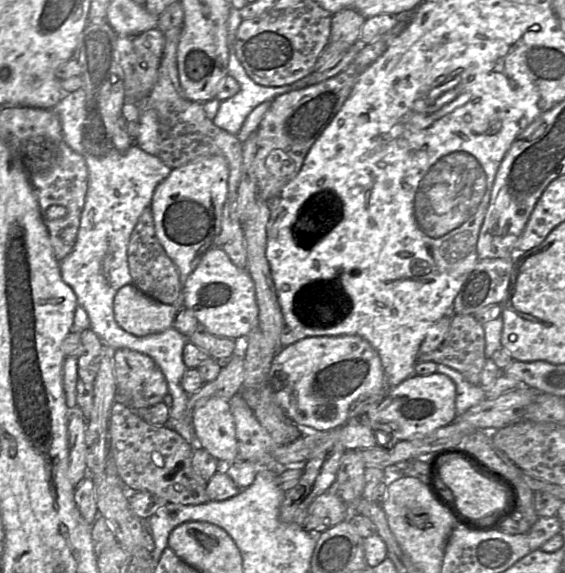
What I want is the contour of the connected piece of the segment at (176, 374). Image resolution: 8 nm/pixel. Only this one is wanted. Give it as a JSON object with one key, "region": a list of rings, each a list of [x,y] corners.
{"region":[[[84,88],[65,93],[52,110],[60,118],[65,142],[85,158],[88,169],[88,187],[76,242],[71,253],[60,262],[62,279],[76,294],[78,304],[89,317],[90,328],[106,348],[134,350],[155,361],[168,383],[170,416],[165,426],[180,434],[195,450],[195,447],[200,446],[193,428],[193,417],[190,417],[188,411],[190,395],[182,387],[182,378],[188,369],[183,361],[183,349],[188,338],[174,327],[143,337],[134,336],[118,325],[113,310],[118,290],[132,284],[128,265],[128,246],[132,232],[143,210],[151,205],[155,189],[169,176],[172,169],[158,156],[141,150],[135,142],[125,152],[112,148],[104,156],[88,153],[82,142],[86,119]]]}

